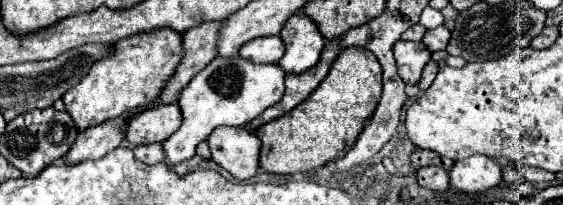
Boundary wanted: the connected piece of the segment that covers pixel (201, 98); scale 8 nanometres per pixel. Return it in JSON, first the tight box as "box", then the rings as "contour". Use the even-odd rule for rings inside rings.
{"box":[162,56,284,166],"contour":[[[240,56],[214,58],[178,94],[182,126],[162,142],[164,164],[174,166],[196,154],[198,142],[206,140],[218,126],[246,126],[266,108],[280,102],[284,94],[284,70],[278,64],[254,64]]]}

